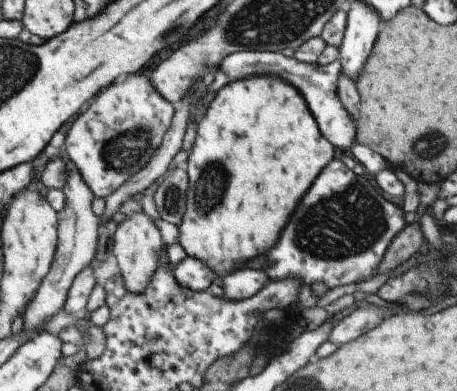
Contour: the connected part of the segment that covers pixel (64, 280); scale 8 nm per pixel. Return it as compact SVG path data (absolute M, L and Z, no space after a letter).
M73 164L67 168L65 183L61 191L65 196L65 203L59 210L57 252L52 262L52 268L45 274L40 288L33 294L25 308L22 326L24 330L39 329L41 324L47 318L50 318L50 315L62 309L74 277L85 266L88 266L91 260L100 256L95 248L98 236L96 228L98 228L101 222L90 209L90 202L92 202L94 196Z

